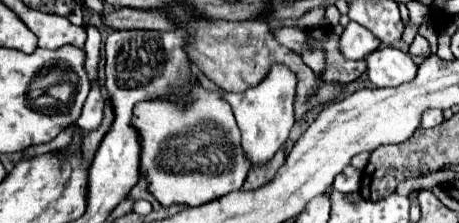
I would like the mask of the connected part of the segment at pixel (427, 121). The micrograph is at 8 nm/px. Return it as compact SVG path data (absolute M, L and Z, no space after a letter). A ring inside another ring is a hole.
M425 109L423 111L423 117L421 117L421 127L427 129L427 127L435 127L443 121L443 111L441 109Z

